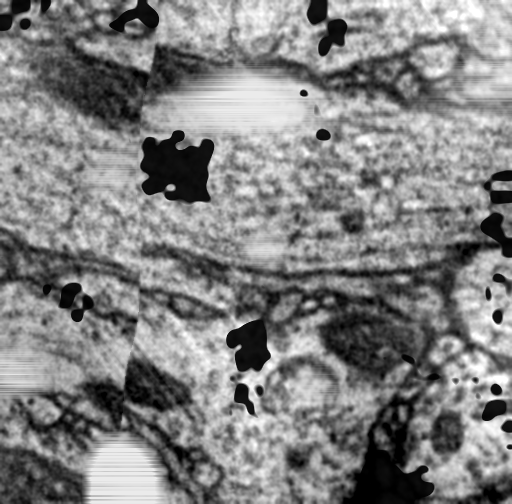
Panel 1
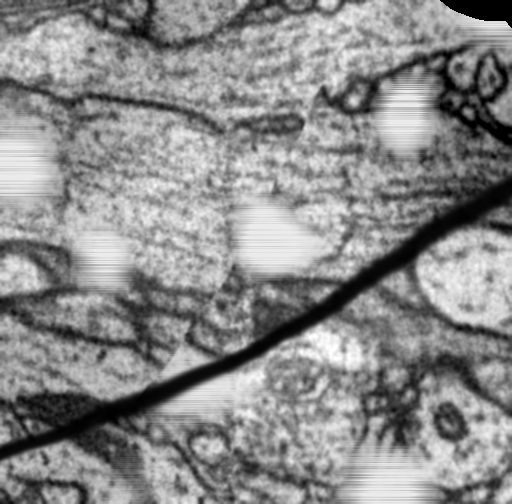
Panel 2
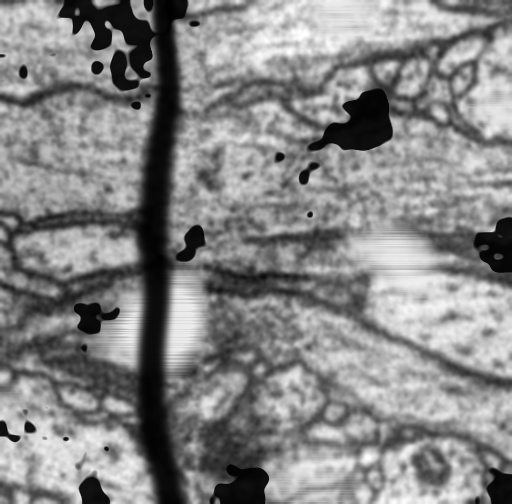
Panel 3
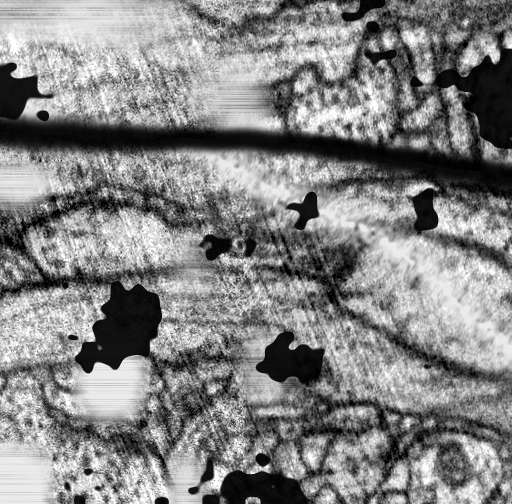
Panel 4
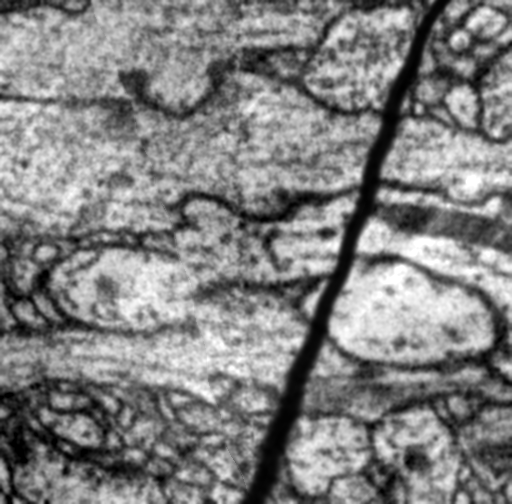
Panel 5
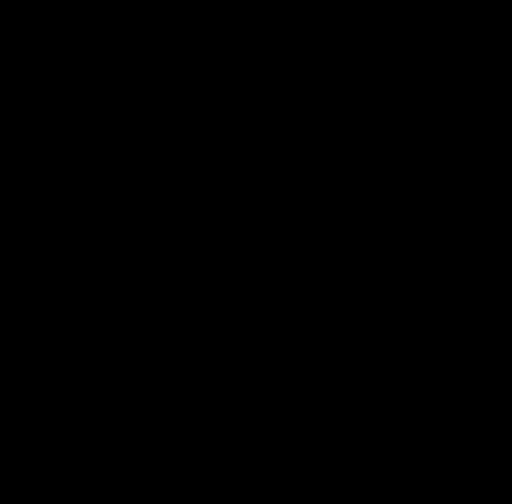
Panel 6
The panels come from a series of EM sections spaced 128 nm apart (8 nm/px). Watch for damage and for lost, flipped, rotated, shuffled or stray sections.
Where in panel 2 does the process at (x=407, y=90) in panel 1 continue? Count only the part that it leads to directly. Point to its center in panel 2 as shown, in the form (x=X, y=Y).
(x=434, y=85)

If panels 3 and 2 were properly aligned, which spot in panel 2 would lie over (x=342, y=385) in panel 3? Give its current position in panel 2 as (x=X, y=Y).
(x=357, y=351)

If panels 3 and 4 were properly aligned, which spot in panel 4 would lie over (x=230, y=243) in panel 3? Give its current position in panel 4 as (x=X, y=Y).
(x=271, y=220)

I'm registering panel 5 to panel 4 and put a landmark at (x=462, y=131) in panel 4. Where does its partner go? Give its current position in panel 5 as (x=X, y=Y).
(x=454, y=87)

